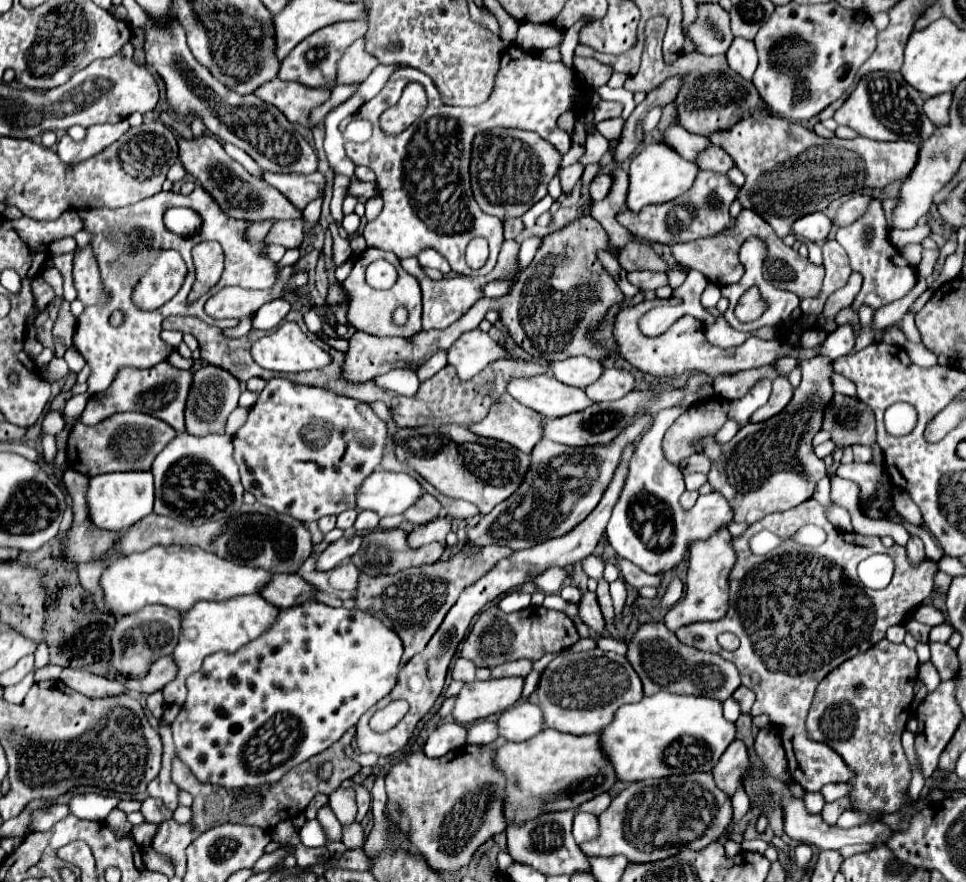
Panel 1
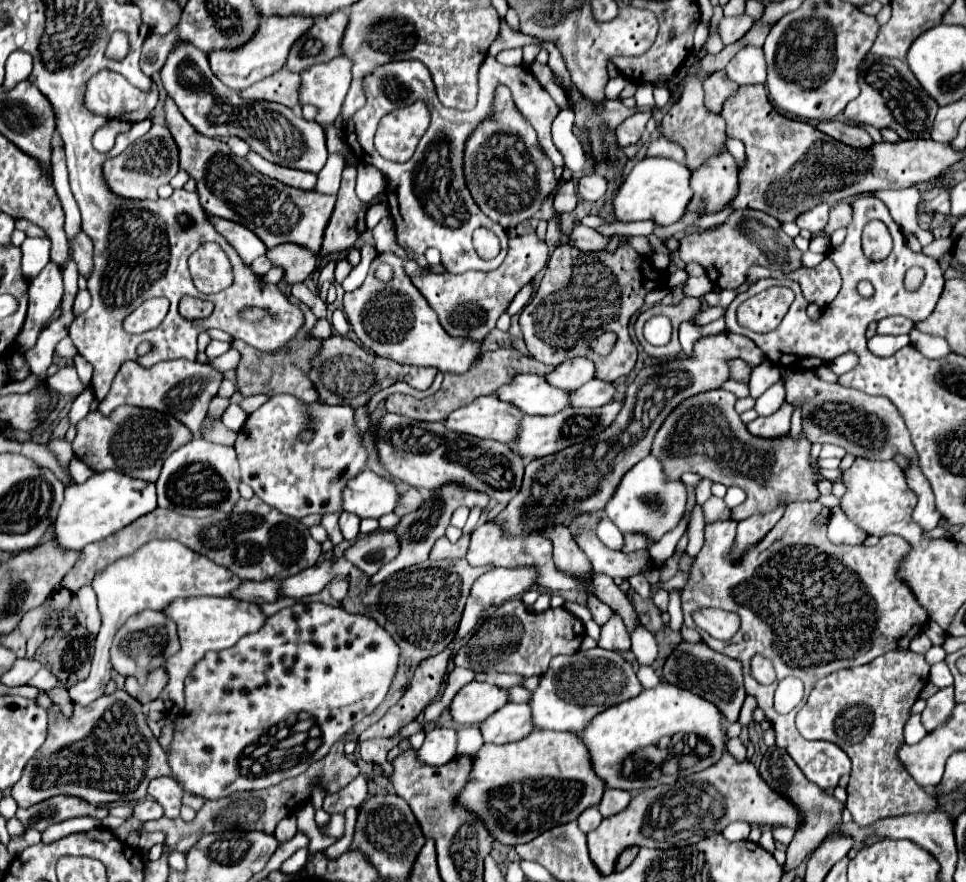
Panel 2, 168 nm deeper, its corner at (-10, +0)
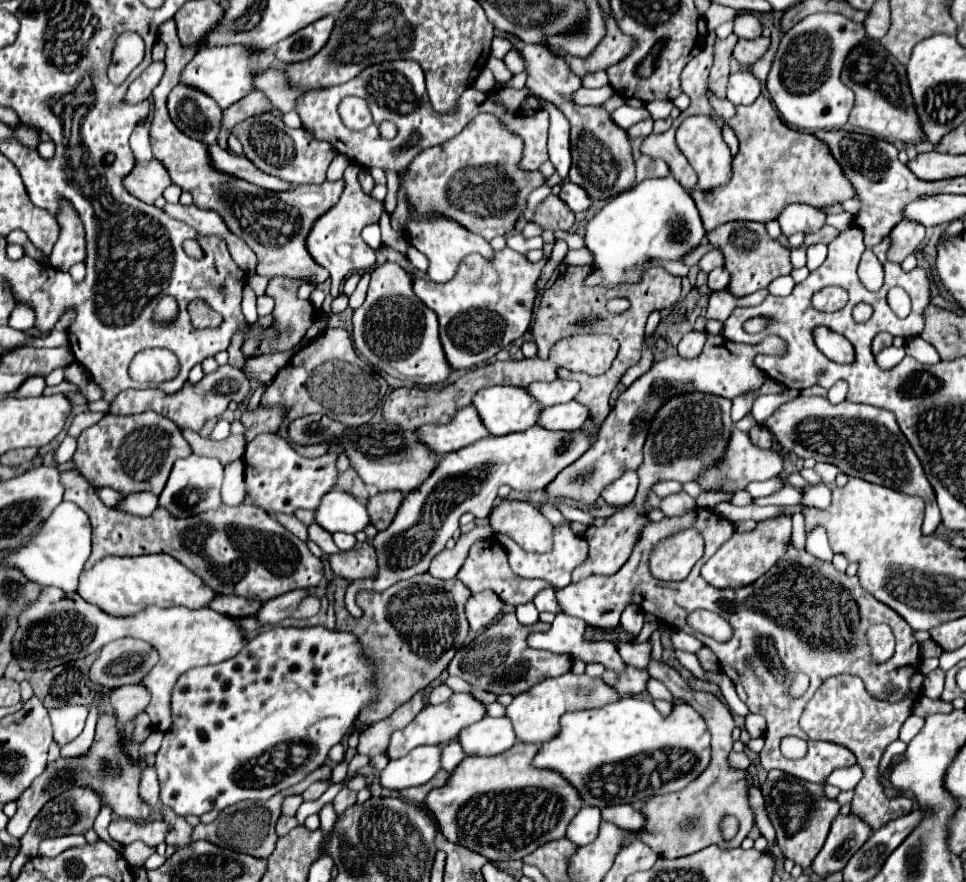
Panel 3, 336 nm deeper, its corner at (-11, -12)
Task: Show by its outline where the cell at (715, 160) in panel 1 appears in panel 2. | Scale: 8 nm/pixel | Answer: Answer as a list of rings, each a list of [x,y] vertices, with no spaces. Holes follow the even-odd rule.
[[[697,73],[687,75],[685,89],[683,89],[683,95],[681,95],[679,103],[673,105],[661,121],[661,135],[667,137],[667,139],[673,139],[675,143],[679,143],[685,149],[685,153],[687,153],[685,165],[691,171],[701,167],[701,163],[705,163],[713,155],[719,155],[721,151],[727,149],[725,147],[725,141],[727,141],[725,121],[723,121],[723,117],[719,117],[719,115],[705,109],[705,105],[703,105],[703,87],[701,87],[701,79],[697,77]]]

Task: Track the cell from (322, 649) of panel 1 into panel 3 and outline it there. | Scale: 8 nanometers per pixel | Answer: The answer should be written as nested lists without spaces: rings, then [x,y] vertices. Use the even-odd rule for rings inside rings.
[[[274,627],[268,629],[264,633],[260,633],[258,637],[254,637],[252,641],[248,641],[242,651],[228,659],[222,661],[218,665],[208,665],[208,667],[196,667],[186,671],[184,675],[180,675],[178,683],[174,685],[172,691],[172,699],[170,699],[170,709],[172,709],[172,727],[170,731],[166,731],[162,747],[156,753],[156,773],[158,773],[158,781],[160,781],[160,801],[162,805],[170,807],[172,811],[176,811],[176,815],[204,815],[212,809],[226,809],[242,799],[270,799],[270,795],[276,795],[278,791],[284,791],[296,783],[300,783],[310,771],[318,769],[320,765],[324,765],[326,755],[330,751],[332,745],[340,743],[342,737],[352,729],[360,709],[364,705],[374,703],[376,699],[376,687],[372,685],[372,677],[374,677],[374,665],[368,657],[364,657],[362,653],[362,645],[358,643],[358,639],[352,633],[340,633],[340,631],[330,631],[326,627]]]

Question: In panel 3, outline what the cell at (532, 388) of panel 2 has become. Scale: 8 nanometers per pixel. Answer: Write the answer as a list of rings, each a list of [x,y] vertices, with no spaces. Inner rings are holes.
[[[512,385],[486,387],[474,395],[472,405],[490,435],[526,431],[536,425],[540,411],[540,405],[534,403],[534,397],[526,389]]]

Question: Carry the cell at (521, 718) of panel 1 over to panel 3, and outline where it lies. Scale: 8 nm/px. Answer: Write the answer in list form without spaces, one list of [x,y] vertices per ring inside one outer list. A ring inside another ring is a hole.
[[[484,717],[458,733],[458,743],[466,755],[498,755],[516,743],[510,719]]]

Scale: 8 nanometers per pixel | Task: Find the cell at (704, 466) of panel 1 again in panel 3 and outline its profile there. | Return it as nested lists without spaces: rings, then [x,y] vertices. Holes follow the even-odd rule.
[[[658,481],[656,485],[652,485],[652,493],[658,497],[666,497],[666,495],[672,495],[678,491],[682,491],[682,483],[678,483],[678,481]]]

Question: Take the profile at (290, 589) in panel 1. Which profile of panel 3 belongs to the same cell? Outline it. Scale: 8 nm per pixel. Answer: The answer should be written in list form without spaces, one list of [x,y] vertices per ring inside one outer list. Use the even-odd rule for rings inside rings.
[[[218,595],[218,599],[212,599],[212,603],[208,603],[210,609],[214,609],[226,617],[232,617],[232,619],[252,617],[252,615],[256,615],[260,605],[262,603],[258,603],[258,601],[240,599],[236,595]]]

